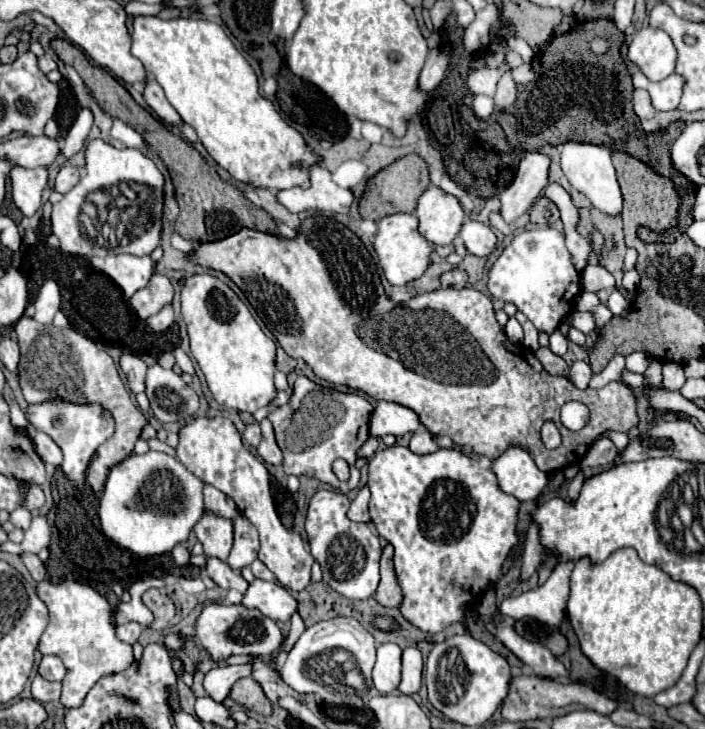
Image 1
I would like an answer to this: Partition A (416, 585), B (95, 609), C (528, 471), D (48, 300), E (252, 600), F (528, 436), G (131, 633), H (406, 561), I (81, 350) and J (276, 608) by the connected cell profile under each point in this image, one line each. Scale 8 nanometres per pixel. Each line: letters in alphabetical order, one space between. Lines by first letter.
A H
B
C
D
E J
F
G
I

